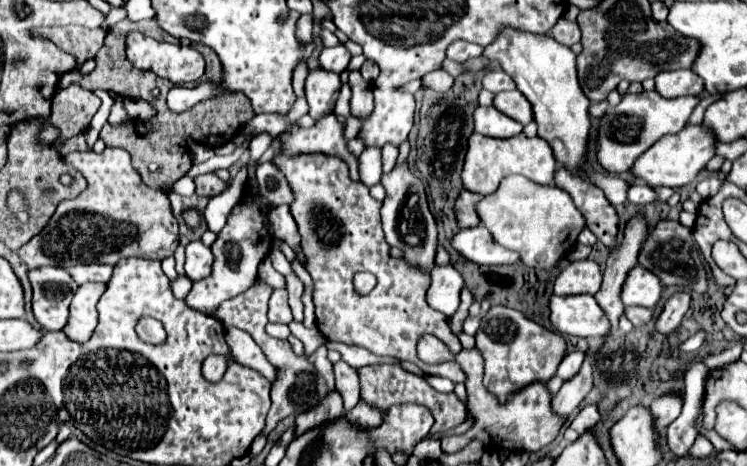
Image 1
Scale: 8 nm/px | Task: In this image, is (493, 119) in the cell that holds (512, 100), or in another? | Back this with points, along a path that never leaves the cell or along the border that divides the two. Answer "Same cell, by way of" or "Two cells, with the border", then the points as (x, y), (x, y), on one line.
Two cells, with the border (493, 104), (498, 111), (515, 119), (523, 126)

